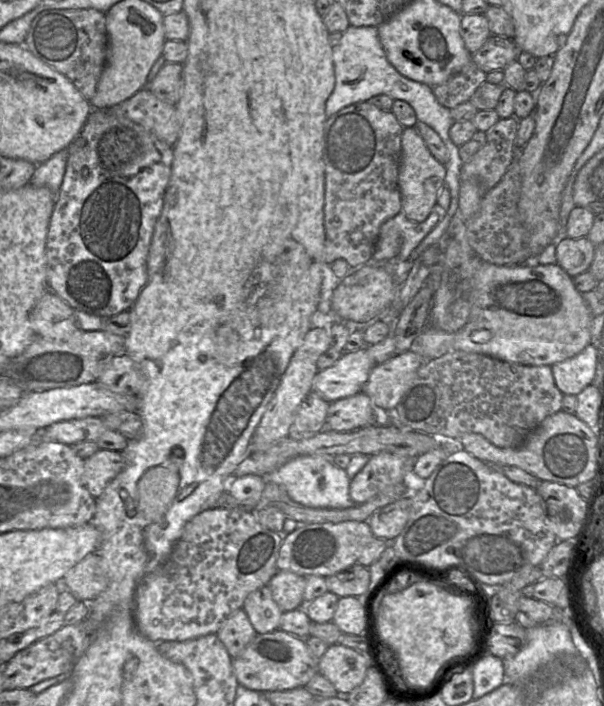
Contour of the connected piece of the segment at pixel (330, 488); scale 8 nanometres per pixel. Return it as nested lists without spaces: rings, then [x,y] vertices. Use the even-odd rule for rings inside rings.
[[[297,456],[264,478],[282,486],[291,500],[306,507],[345,509],[356,505],[349,494],[351,479],[346,470],[337,467],[330,457]]]

